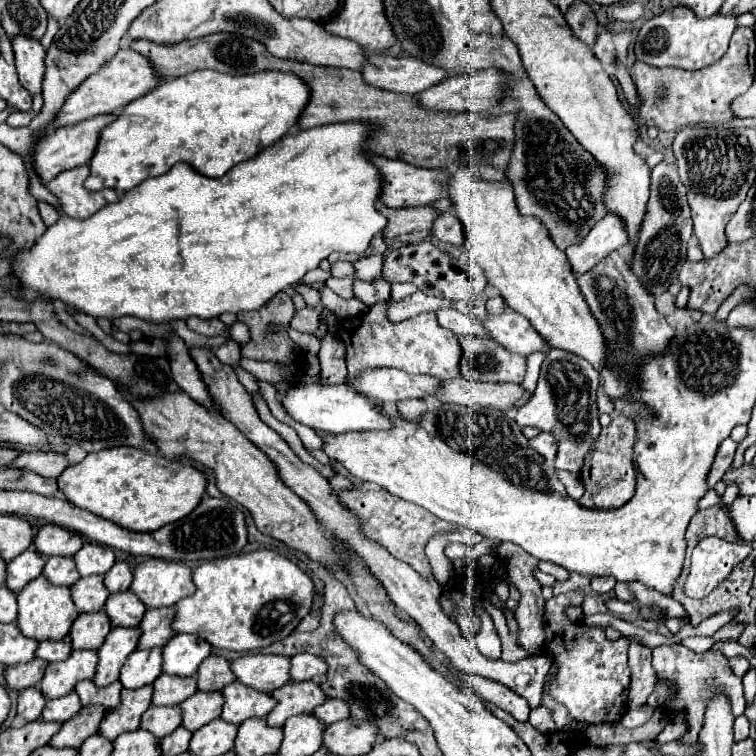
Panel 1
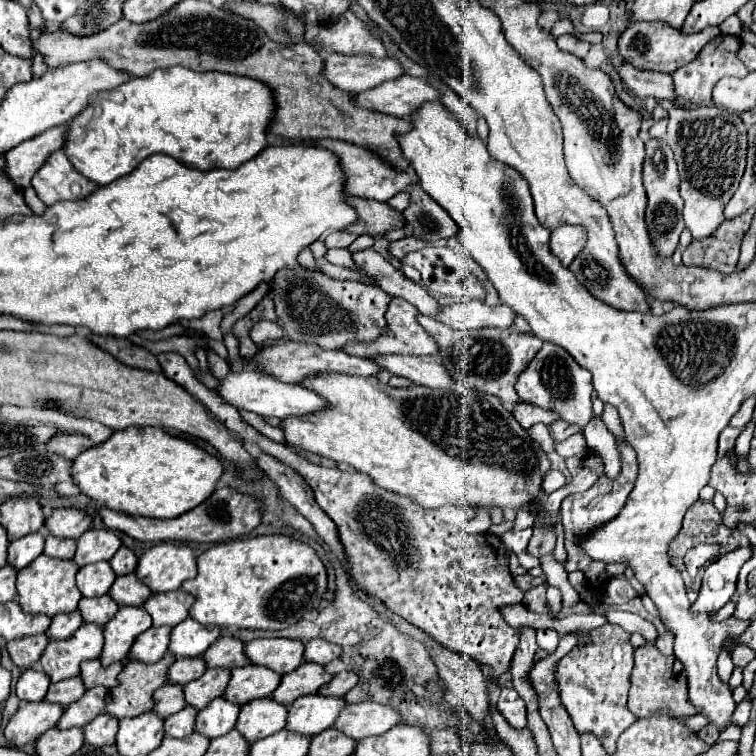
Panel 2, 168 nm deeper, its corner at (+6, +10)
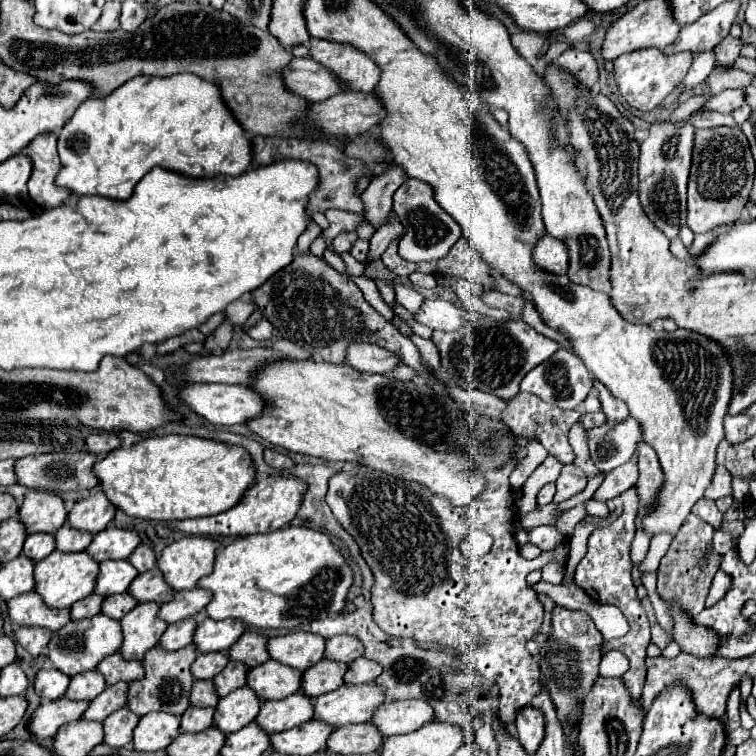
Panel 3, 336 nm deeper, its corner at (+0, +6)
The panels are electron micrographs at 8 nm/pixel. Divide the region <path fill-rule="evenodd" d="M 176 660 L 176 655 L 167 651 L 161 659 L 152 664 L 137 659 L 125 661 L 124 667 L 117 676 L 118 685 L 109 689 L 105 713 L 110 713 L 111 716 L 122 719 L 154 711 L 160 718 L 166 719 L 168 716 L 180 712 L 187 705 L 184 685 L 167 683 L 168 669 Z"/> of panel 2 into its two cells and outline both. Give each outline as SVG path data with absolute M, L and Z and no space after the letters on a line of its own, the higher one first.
M167 651L161 659L152 664L137 659L125 661L124 667L122 667L120 674L117 676L118 685L115 688L109 689L109 694L106 698L105 713L110 713L111 716L122 719L153 711L154 693L156 693L158 688L167 683L168 669L170 669L170 666L176 660L176 655Z
M166 683L154 693L154 706L153 711L160 716L160 718L166 719L176 712L180 712L182 708L187 705L184 685L169 684Z

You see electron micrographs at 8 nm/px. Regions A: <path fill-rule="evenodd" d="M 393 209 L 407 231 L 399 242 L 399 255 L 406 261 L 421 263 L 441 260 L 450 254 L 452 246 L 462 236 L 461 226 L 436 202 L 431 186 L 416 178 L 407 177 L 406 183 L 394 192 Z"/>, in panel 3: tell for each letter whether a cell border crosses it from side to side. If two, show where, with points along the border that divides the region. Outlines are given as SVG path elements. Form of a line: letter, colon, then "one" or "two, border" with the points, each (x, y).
A: one

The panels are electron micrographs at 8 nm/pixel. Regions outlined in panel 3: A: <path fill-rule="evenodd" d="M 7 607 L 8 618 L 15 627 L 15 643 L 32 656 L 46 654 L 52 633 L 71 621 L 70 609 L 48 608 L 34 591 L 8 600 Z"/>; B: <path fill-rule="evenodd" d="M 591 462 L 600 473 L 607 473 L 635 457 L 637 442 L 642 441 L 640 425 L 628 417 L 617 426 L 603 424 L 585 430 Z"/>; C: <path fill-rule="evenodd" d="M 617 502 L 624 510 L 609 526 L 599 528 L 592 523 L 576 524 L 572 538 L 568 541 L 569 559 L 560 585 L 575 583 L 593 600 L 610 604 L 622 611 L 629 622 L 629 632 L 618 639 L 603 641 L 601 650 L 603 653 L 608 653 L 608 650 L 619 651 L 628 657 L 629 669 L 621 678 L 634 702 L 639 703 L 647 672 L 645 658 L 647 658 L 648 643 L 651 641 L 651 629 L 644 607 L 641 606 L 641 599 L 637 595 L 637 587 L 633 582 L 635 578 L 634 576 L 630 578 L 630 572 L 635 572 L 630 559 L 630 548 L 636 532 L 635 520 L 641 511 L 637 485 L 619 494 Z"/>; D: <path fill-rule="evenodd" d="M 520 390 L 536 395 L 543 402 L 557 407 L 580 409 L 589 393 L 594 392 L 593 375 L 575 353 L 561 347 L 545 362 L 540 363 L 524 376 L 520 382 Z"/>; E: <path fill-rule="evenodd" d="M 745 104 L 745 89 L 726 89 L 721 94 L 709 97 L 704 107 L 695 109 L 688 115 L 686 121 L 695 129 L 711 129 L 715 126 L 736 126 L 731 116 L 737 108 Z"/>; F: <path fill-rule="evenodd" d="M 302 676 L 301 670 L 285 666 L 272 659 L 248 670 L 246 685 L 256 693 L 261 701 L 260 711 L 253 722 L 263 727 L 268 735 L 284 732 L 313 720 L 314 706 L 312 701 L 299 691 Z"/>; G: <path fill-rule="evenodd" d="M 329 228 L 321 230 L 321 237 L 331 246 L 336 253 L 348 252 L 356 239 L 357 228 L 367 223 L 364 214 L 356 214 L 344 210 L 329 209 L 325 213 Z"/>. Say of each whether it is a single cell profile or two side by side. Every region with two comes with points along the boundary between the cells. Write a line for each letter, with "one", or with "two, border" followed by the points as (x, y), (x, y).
A: two, border (15, 629), (27, 625), (43, 627), (51, 633)
B: one
C: two, border (598, 528), (586, 540), (587, 550), (576, 564), (572, 579), (574, 582)
D: one
E: two, border (703, 108), (717, 111), (730, 113)
F: two, border (299, 691), (295, 691), (281, 699), (261, 701)
G: two, border (355, 231), (340, 233), (330, 244)

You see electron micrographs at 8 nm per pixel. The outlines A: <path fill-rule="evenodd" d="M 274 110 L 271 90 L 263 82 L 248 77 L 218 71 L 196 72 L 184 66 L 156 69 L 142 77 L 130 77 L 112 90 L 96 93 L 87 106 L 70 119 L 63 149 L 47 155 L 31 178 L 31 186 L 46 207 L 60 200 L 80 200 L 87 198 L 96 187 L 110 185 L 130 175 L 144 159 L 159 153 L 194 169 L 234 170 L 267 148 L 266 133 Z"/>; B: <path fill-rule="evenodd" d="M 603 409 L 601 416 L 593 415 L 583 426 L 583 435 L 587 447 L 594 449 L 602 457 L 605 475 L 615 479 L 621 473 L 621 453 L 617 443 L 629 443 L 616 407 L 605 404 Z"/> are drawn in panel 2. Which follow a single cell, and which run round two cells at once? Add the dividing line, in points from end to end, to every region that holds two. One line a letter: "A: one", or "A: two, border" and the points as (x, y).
A: two, border (63, 149), (62, 153), (70, 166), (97, 186)
B: two, border (601, 414), (603, 423), (617, 442)

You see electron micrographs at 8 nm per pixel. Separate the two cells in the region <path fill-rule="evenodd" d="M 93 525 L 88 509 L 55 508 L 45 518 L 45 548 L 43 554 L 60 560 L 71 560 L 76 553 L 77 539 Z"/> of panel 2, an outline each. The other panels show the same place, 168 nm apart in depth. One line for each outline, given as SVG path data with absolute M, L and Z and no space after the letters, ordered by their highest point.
M55 508L45 518L45 530L58 538L80 538L93 525L93 515L88 509Z
M45 534L45 548L43 554L58 558L60 560L71 560L75 556L77 539L58 538L57 536Z

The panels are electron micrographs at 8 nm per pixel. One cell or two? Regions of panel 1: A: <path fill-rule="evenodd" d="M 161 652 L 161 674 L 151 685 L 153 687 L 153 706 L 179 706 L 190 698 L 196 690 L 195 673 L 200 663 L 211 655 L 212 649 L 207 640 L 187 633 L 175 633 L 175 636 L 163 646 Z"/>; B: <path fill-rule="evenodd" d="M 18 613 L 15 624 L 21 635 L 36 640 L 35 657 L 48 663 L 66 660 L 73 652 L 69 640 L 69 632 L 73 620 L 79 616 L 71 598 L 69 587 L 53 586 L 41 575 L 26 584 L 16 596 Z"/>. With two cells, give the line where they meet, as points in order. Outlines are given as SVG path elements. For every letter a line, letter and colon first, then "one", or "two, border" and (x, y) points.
A: two, border (161, 673), (178, 675), (194, 676)
B: two, border (67, 636), (58, 641), (38, 643)

